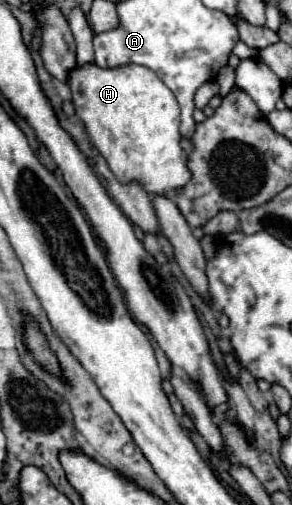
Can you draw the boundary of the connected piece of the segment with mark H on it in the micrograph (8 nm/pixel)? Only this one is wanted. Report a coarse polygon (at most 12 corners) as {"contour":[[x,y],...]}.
{"contour":[[145,66],[69,72],[75,114],[121,182],[191,174],[179,106]]}

